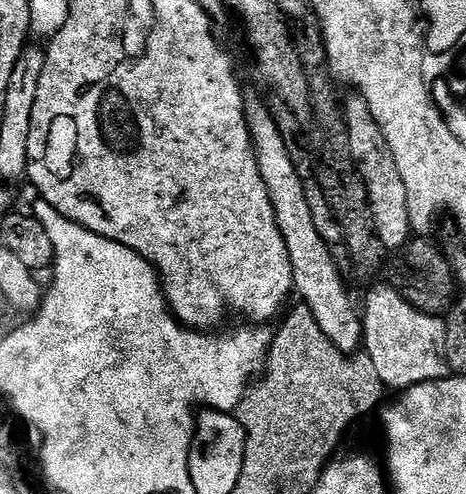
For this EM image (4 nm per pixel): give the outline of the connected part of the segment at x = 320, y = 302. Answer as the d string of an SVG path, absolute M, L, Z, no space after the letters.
M246 99L245 117L253 139L255 158L259 162L259 174L263 178L263 186L267 186L267 194L275 210L275 222L279 226L279 234L283 234L283 242L291 258L296 295L301 295L300 303L309 307L315 322L319 324L319 330L337 349L350 354L356 353L363 344L363 320L359 312L357 316L353 309L353 300L341 281L342 269L338 268L333 259L332 250L315 230L310 207L303 194L303 180L299 178L295 162L291 162L291 154L287 154L287 142L283 142L283 134L279 134L279 126L272 111L268 107L264 108L259 101Z

